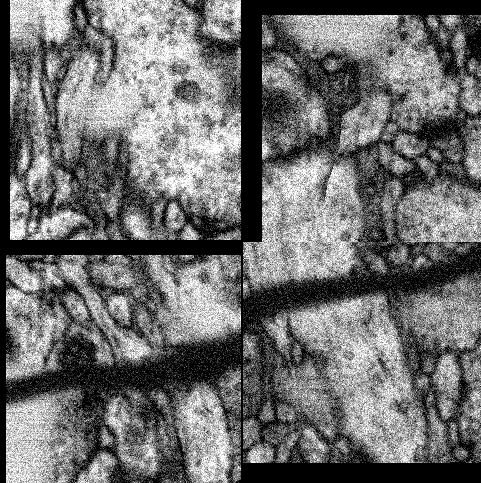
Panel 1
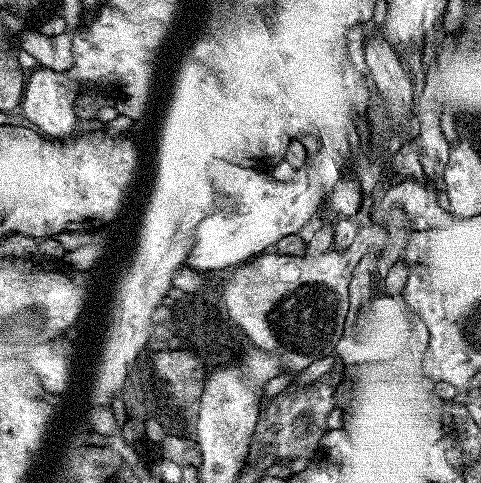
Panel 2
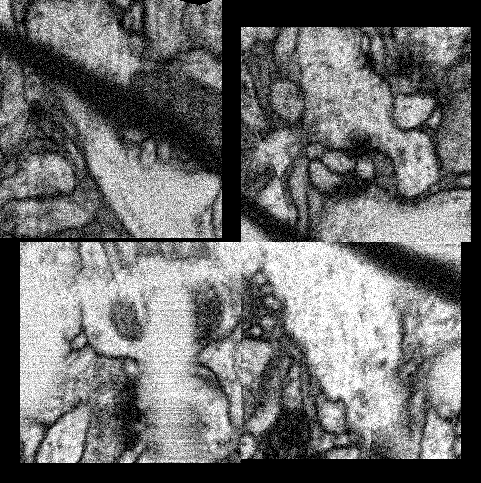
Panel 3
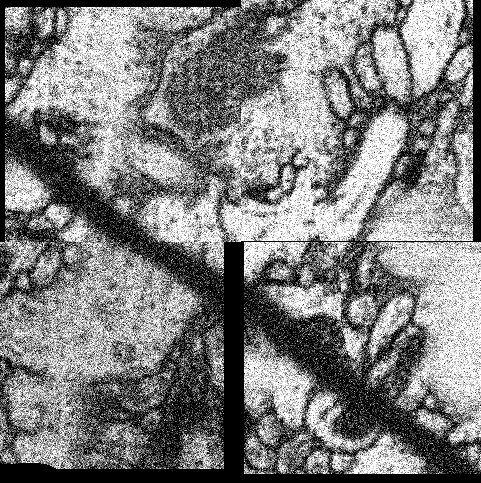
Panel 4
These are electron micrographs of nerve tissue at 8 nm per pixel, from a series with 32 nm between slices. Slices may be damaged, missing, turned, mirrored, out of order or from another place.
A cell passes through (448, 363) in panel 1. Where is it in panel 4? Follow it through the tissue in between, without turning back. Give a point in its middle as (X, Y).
(29, 405)

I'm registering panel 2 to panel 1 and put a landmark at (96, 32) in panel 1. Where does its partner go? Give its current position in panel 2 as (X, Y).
(365, 26)

